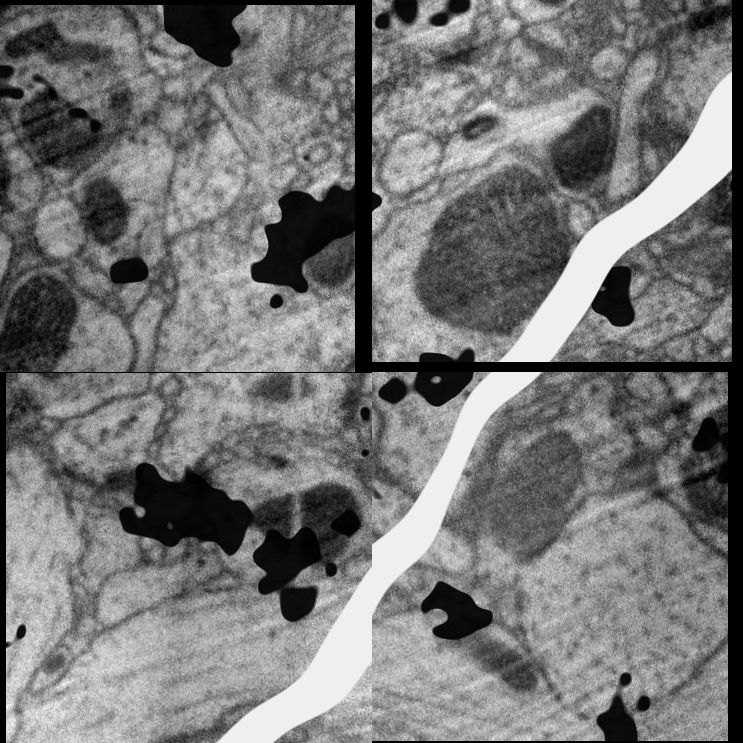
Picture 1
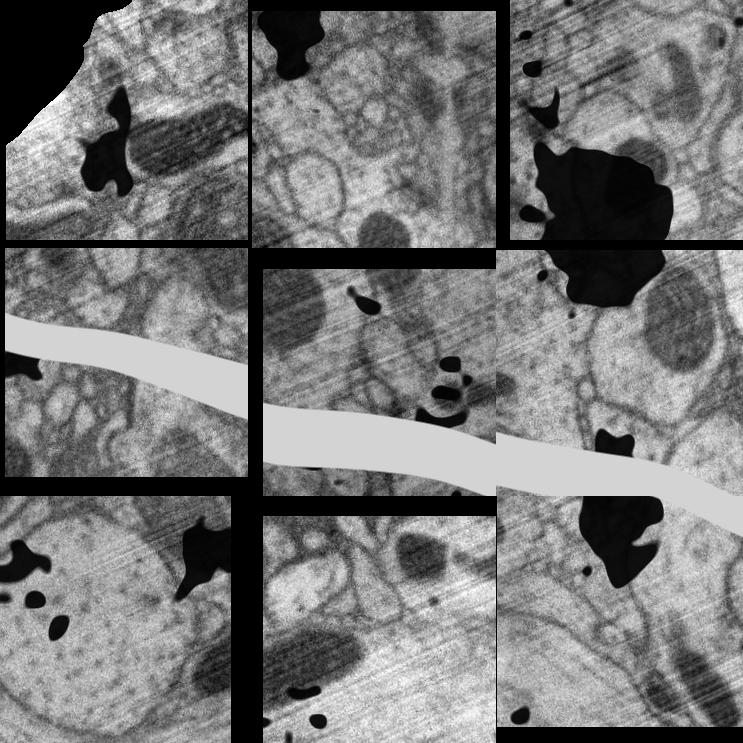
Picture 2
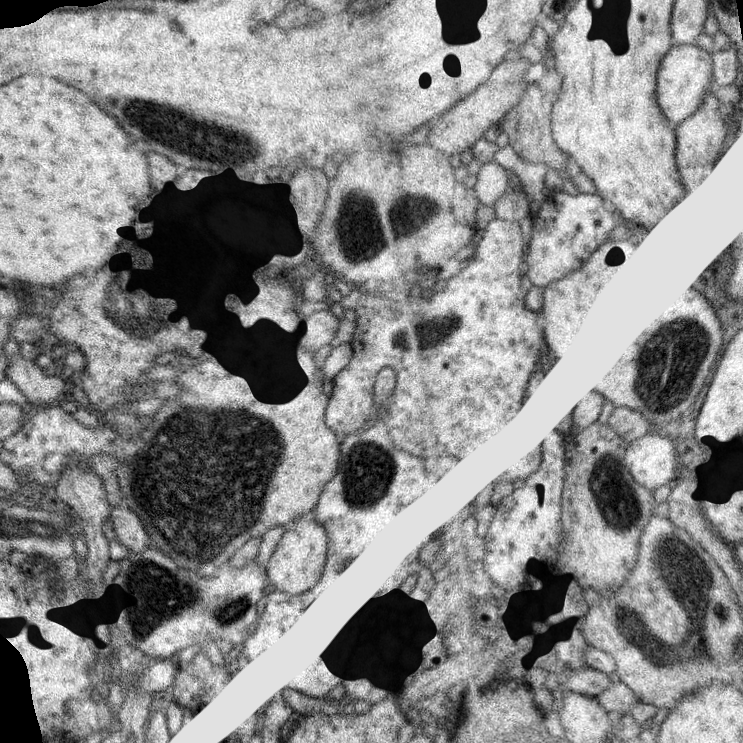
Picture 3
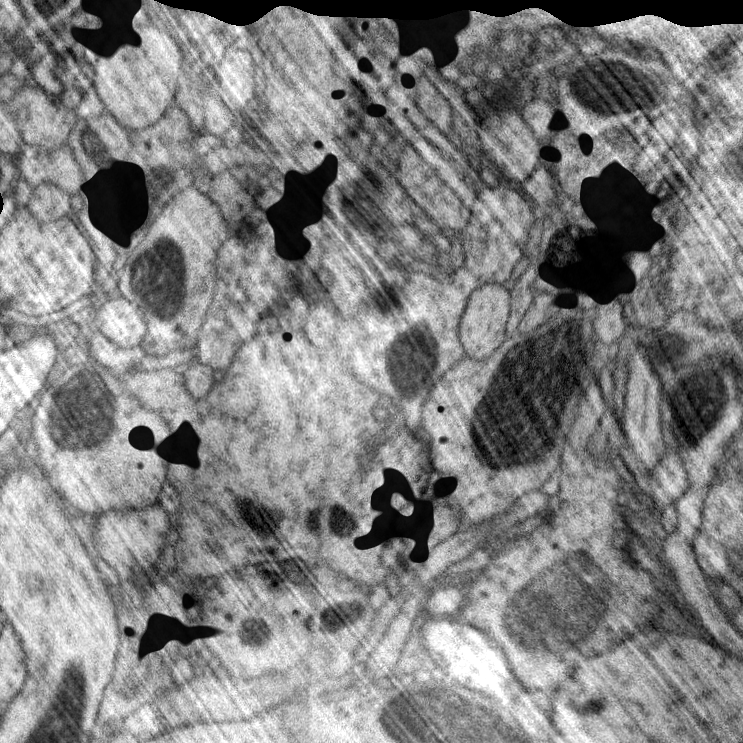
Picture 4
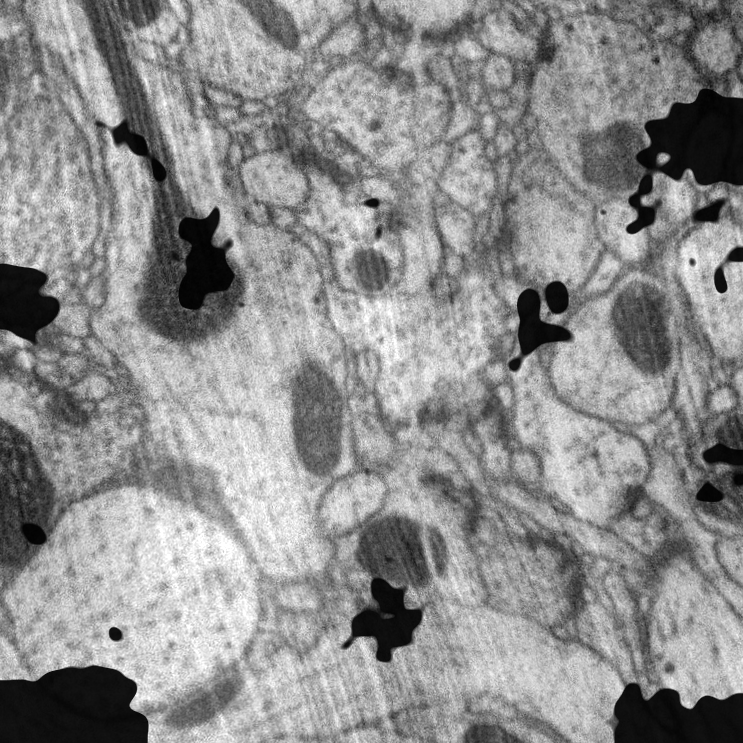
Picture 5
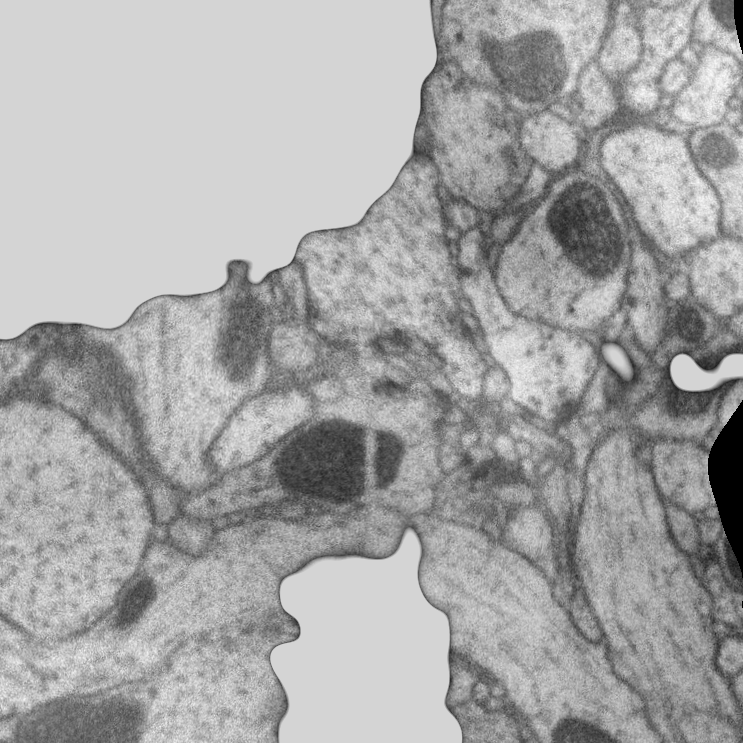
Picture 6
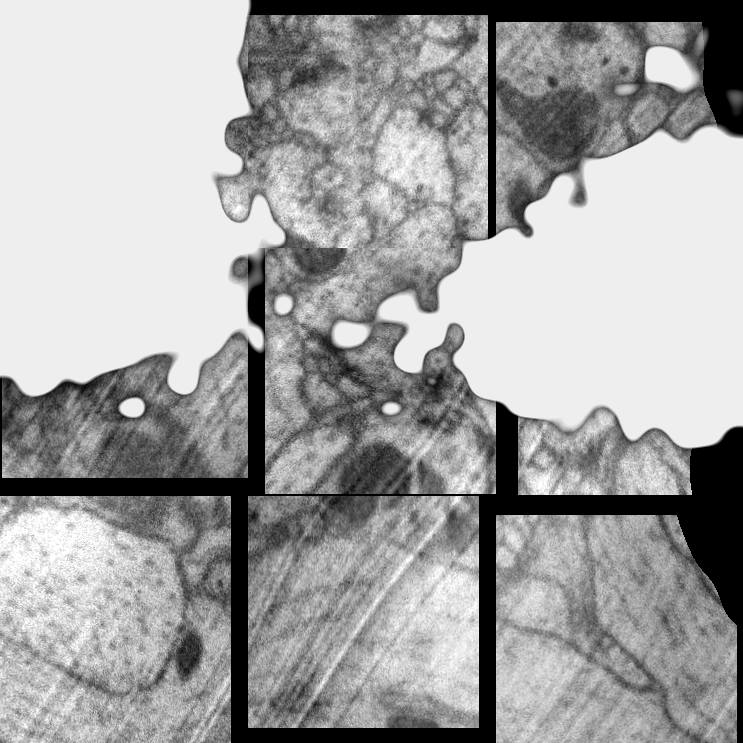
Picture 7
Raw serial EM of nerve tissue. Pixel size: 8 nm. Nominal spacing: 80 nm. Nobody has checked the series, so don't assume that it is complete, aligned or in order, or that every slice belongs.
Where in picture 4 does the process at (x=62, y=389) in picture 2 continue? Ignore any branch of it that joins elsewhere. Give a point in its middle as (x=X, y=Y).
(x=715, y=561)

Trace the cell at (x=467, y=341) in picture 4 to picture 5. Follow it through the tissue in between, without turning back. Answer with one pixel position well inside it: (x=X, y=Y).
(x=273, y=178)

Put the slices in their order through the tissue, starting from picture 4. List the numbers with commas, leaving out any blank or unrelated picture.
4, 2, 3, 1, 7, 6, 5

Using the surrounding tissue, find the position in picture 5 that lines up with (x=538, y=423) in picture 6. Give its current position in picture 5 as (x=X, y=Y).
(x=583, y=519)

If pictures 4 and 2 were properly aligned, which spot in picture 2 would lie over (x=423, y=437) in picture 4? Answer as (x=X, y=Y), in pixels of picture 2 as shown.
(x=372, y=321)

